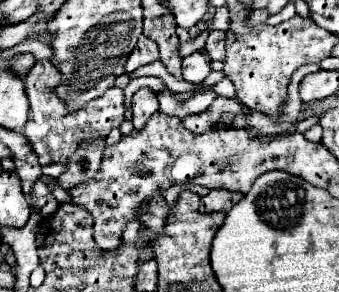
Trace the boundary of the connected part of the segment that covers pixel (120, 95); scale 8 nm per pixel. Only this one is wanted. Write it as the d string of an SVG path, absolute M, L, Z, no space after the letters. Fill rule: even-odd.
M48 59L36 61L24 79L26 95L30 101L28 125L24 129L24 135L32 143L40 165L48 165L54 161L66 161L78 149L78 143L84 137L92 133L108 135L114 127L120 127L120 123L124 121L124 91L122 89L112 87L102 97L90 101L84 109L68 111L64 103L56 97L58 83L60 83L60 73Z

